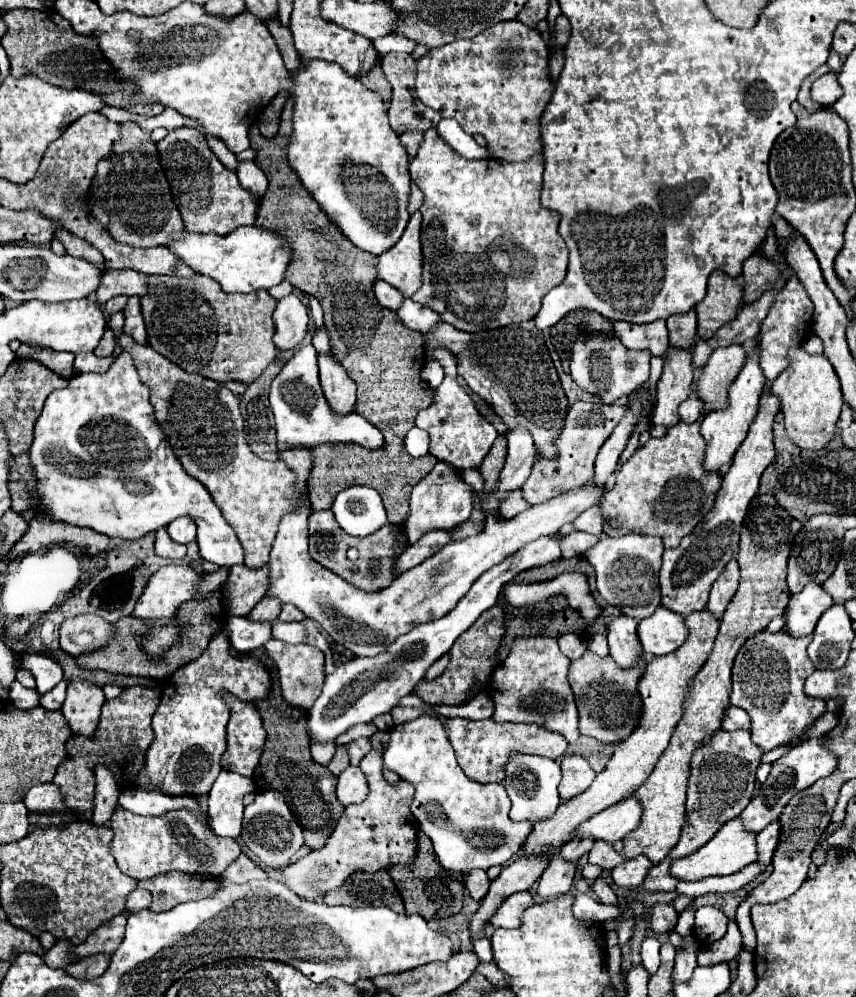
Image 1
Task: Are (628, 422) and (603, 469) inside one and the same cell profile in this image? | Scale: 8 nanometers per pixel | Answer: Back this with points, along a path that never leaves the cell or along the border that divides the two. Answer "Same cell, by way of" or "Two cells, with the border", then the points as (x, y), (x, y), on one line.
Same cell, by way of (610, 444)

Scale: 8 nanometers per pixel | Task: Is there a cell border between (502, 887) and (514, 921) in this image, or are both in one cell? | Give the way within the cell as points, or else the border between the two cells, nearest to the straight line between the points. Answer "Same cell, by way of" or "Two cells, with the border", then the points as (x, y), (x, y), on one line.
Two cells, with the border (491, 923), (497, 910), (509, 896), (529, 891)

